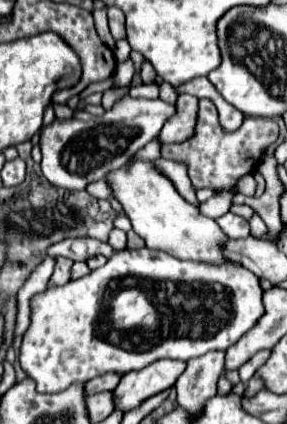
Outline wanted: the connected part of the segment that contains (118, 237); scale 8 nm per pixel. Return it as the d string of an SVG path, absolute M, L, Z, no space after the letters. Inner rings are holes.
M112 229L110 231L110 241L108 241L116 251L120 249L126 249L126 233L120 231L120 229Z

